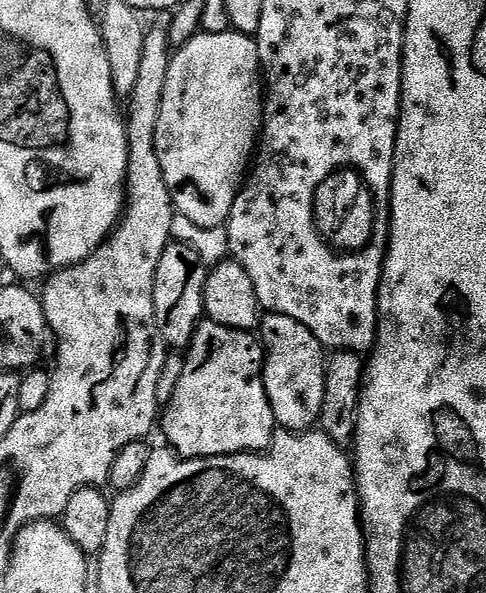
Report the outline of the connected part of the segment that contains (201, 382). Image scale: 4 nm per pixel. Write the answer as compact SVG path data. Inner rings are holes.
M209 319L201 320L186 350L182 375L174 389L173 398L162 413L164 437L169 441L165 442L184 459L226 457L233 453L267 450L278 432L278 426L264 390L263 363L263 348L251 332L220 326Z

